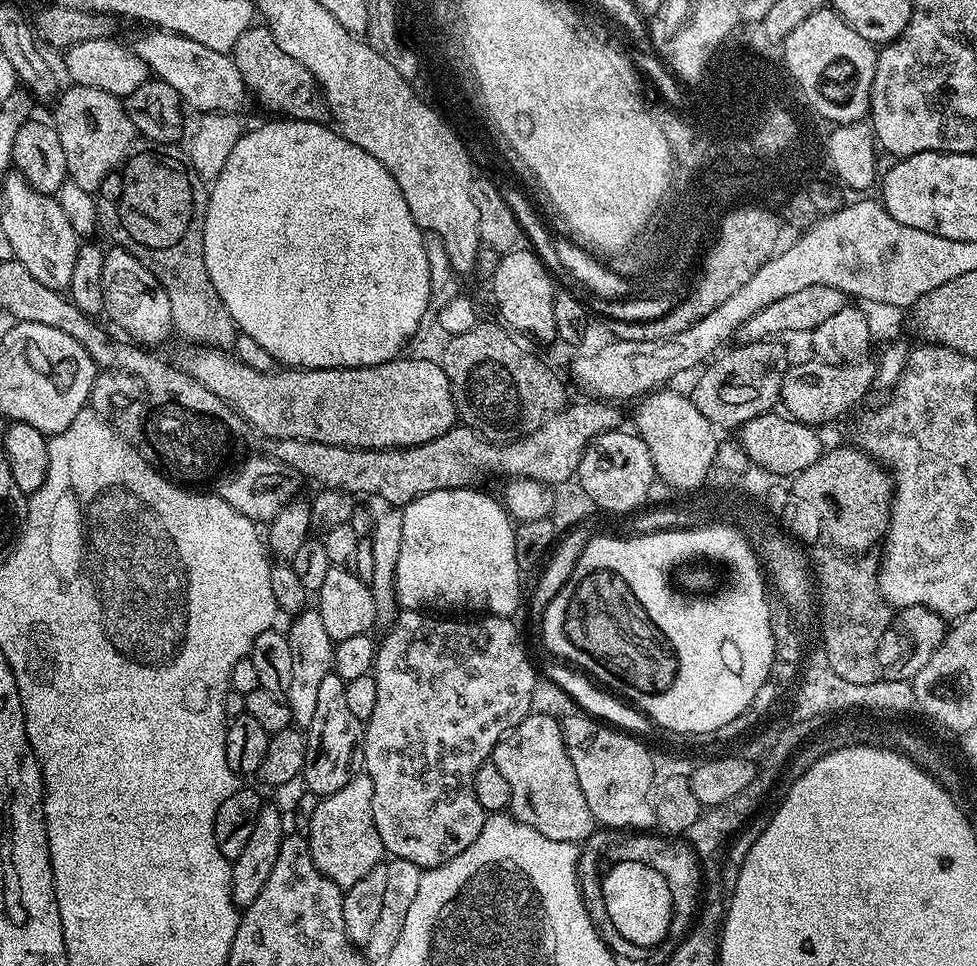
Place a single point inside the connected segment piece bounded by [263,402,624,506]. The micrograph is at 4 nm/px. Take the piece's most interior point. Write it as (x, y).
(551, 454)

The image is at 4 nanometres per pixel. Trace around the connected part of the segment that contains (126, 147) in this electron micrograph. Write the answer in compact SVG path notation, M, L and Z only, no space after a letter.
M72 84L63 92L64 89L55 101L54 127L58 138L62 138L68 175L75 184L82 186L82 190L95 193L107 176L113 175L128 159L138 133L126 114L121 97L81 84Z

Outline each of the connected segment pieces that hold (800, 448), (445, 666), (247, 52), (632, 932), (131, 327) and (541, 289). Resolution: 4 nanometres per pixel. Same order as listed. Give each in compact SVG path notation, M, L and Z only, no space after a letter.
M773 410L750 418L738 429L739 447L753 465L763 468L776 478L792 478L797 472L813 466L814 462L821 460L826 452L826 445L820 441L820 436L815 427L804 424L800 420L793 420L779 411Z
M404 610L399 613L391 621L388 633L384 636L384 641L379 641L376 650L376 663L372 666L371 675L376 677L376 685L378 686L378 699L376 705L374 705L374 714L370 714L370 718L364 725L364 763L362 765L363 771L368 773L370 782L374 782L374 802L372 803L372 809L374 810L374 826L378 826L378 838L382 838L382 846L385 853L389 857L405 860L406 862L414 862L414 866L418 866L422 870L425 868L433 868L434 866L442 866L446 862L450 862L450 858L454 858L458 854L462 854L462 850L466 850L466 846L470 846L470 842L474 842L474 838L478 838L478 834L482 834L482 826L484 825L485 811L482 805L478 802L478 794L474 794L474 774L478 770L478 766L489 763L494 746L500 739L505 736L510 729L514 726L518 726L523 720L530 715L533 711L534 705L532 705L532 695L536 692L536 674L538 678L538 672L532 669L532 660L528 657L528 652L524 649L524 644L520 641L520 632L516 629L515 619L506 616L493 616L484 614L479 617L478 620L443 620L443 615L429 614L424 610Z
M251 26L238 38L230 55L235 60L238 70L244 79L247 91L257 96L270 111L290 120L323 121L326 116L326 105L316 80L274 38L268 33L267 27Z
M622 861L612 865L609 872L607 869L603 873L602 894L613 933L636 948L655 949L669 939L672 925L671 894L666 879L658 870L644 866L641 861Z
M109 247L104 254L102 262L102 298L104 299L104 312L122 331L125 337L131 338L140 346L156 346L167 338L168 332L173 331L170 318L170 298L166 298L166 290L130 254L125 248Z
M517 246L501 255L498 268L490 279L490 285L492 285L492 296L496 299L496 308L500 311L499 319L513 333L521 337L529 336L532 340L557 339L554 326L554 298L557 289L552 288L551 279L553 280L550 269L531 247Z

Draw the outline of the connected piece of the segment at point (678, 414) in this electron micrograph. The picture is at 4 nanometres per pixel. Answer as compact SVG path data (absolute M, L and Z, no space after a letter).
M653 390L635 405L637 408L634 431L642 438L642 442L646 442L646 450L650 450L650 458L656 467L656 475L661 481L669 483L674 490L699 489L705 483L708 471L711 470L712 463L715 461L718 429L704 417L702 410L698 410L698 406L694 406L691 395L684 393L683 396L680 392L664 391L668 390Z

